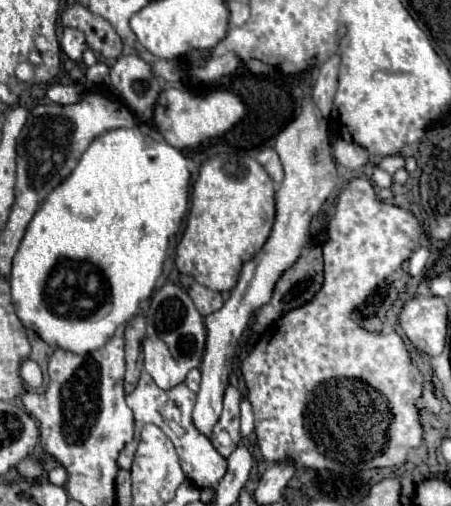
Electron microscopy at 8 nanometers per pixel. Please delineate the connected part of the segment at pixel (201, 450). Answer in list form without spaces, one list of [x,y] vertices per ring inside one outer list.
[[[141,372],[141,378],[139,378],[139,384],[137,388],[125,396],[127,400],[127,406],[133,410],[133,416],[135,416],[135,438],[133,442],[129,442],[119,458],[117,458],[117,464],[119,468],[123,470],[131,470],[131,464],[133,464],[133,456],[135,456],[135,450],[137,450],[137,444],[139,444],[139,434],[141,434],[141,428],[151,422],[155,426],[159,426],[167,438],[173,442],[175,450],[177,450],[177,456],[181,460],[181,466],[183,466],[183,472],[189,480],[193,480],[193,484],[201,490],[205,488],[211,488],[215,490],[221,476],[225,474],[225,468],[227,468],[227,460],[213,448],[213,444],[209,442],[209,438],[205,434],[201,434],[193,420],[191,420],[191,412],[193,412],[193,406],[195,406],[195,394],[187,388],[185,382],[169,388],[169,390],[161,390],[153,378],[147,374],[147,372]]]

